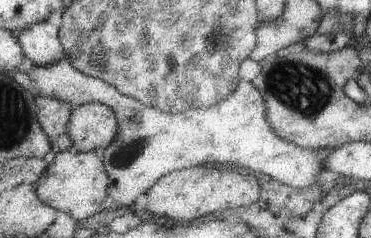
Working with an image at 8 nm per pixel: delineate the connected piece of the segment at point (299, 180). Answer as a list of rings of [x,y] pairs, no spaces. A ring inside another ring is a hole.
[[[62,57],[53,65],[37,67],[25,66],[28,78],[34,82],[34,88],[38,95],[64,101],[72,106],[80,106],[86,103],[100,103],[111,108],[117,118],[117,132],[114,138],[103,148],[103,167],[107,174],[108,186],[105,196],[112,198],[110,207],[112,209],[121,206],[132,206],[134,198],[146,192],[162,176],[171,171],[180,171],[198,165],[218,166],[228,165],[229,168],[239,170],[248,168],[254,172],[261,172],[270,176],[281,184],[291,188],[303,188],[313,184],[317,180],[319,171],[324,168],[321,160],[328,150],[302,149],[282,141],[276,134],[272,133],[270,126],[265,120],[265,105],[261,94],[251,82],[239,80],[236,89],[217,104],[206,109],[185,109],[183,112],[171,114],[159,112],[154,107],[146,107],[134,98],[120,94],[111,84],[102,82],[99,78],[89,77],[71,67],[69,60]]]

